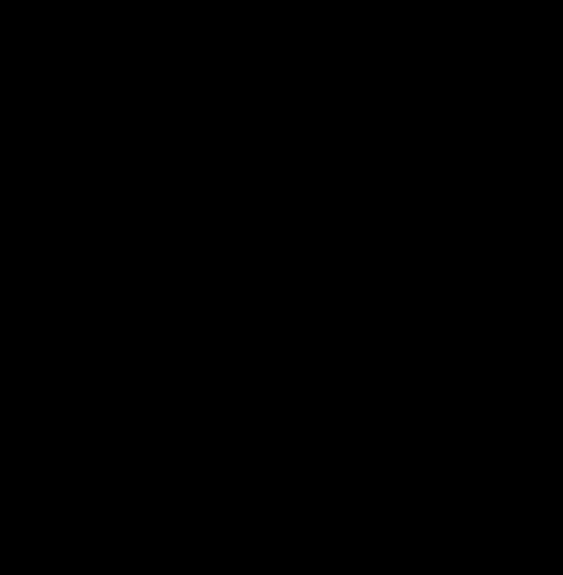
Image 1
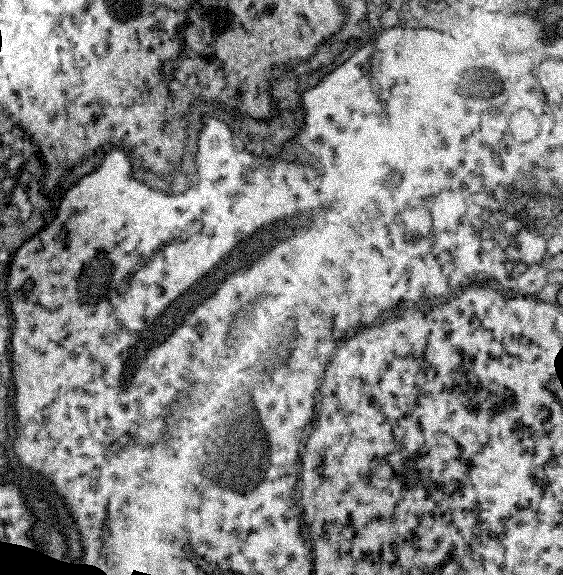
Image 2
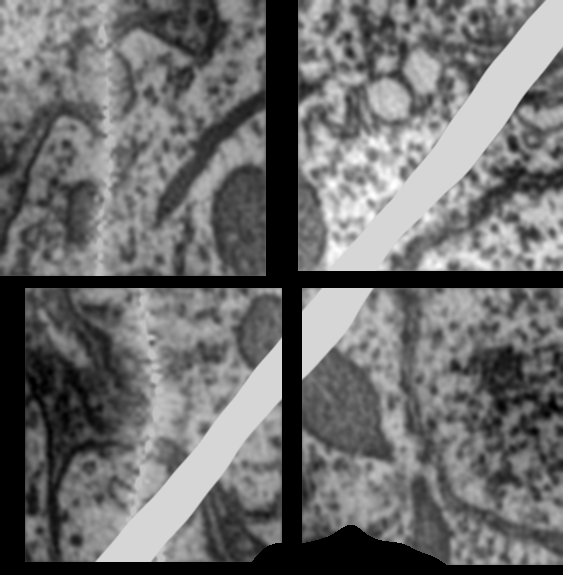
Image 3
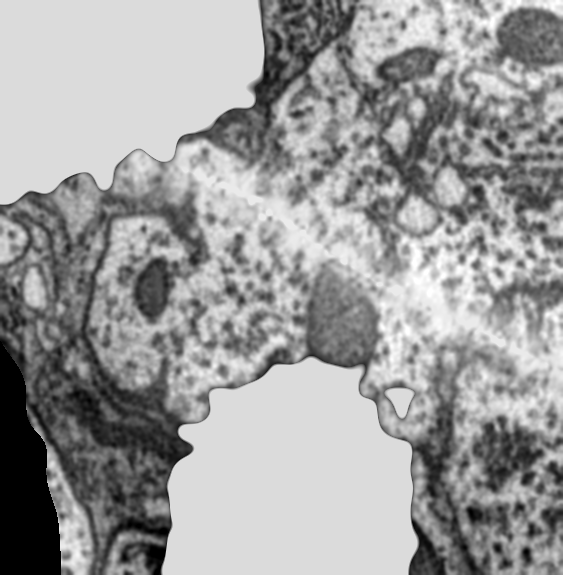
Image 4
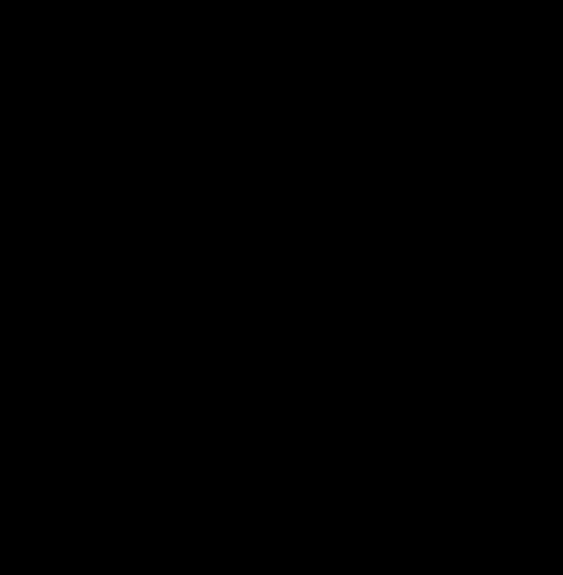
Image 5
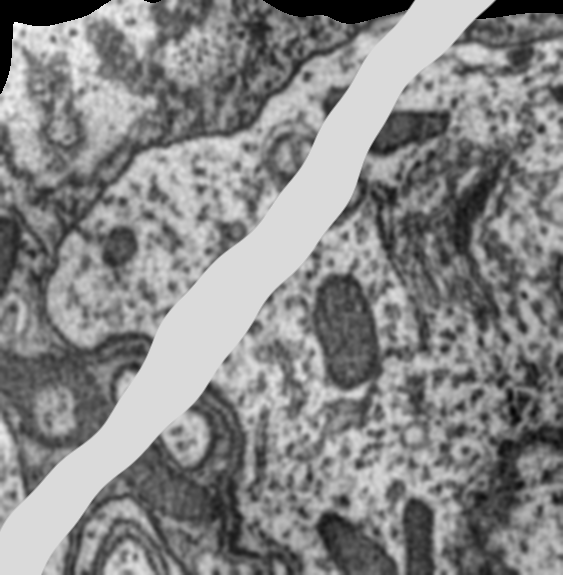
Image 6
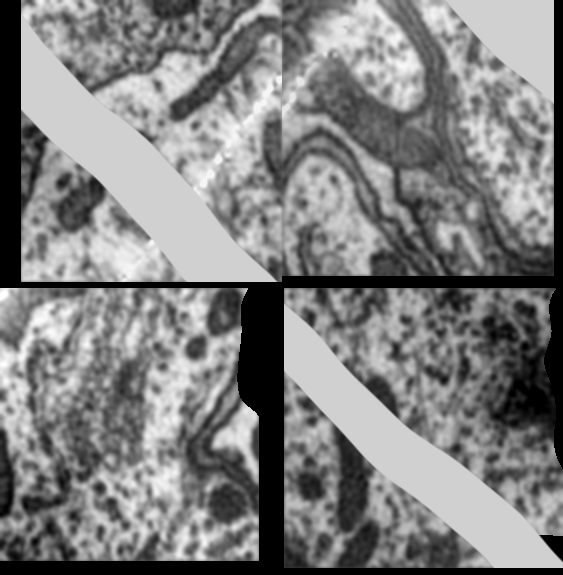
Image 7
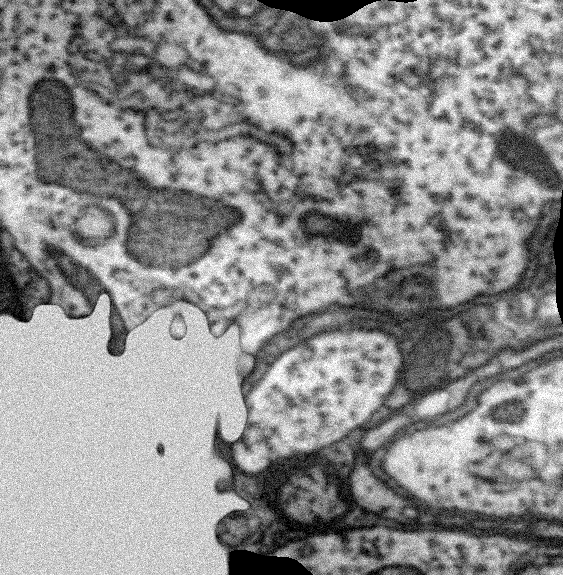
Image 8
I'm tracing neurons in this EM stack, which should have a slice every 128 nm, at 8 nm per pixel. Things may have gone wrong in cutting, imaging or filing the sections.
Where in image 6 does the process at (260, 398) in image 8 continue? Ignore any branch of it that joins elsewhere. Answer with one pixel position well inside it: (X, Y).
(185, 431)

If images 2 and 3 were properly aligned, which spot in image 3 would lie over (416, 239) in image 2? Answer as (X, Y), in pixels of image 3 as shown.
(398, 110)

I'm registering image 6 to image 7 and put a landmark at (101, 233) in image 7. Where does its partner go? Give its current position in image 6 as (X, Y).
(154, 261)

